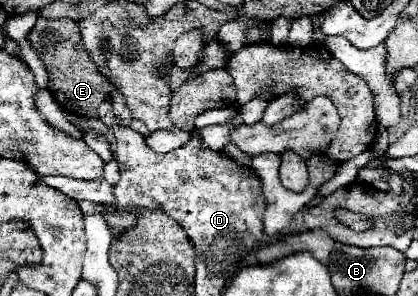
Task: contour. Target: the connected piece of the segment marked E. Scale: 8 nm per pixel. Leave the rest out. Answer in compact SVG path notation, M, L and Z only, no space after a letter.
M38 18L34 28L28 32L28 42L34 48L34 52L44 62L44 68L48 72L48 90L52 92L54 100L58 100L60 108L86 118L98 118L98 106L104 102L106 96L112 96L114 104L116 100L124 98L120 90L106 80L96 68L96 64L90 60L88 52L84 50L82 38L80 38L80 26L72 18L56 18L56 20L44 20Z

